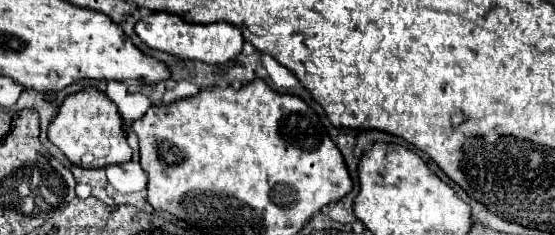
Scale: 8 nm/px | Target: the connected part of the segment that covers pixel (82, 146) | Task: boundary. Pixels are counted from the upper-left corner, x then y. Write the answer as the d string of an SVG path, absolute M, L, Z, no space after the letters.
M92 86L68 96L62 102L58 114L48 126L48 138L68 156L70 162L82 168L106 168L100 164L124 164L132 158L132 148L126 142L126 134L122 130L122 116L118 114L118 108L106 94Z

